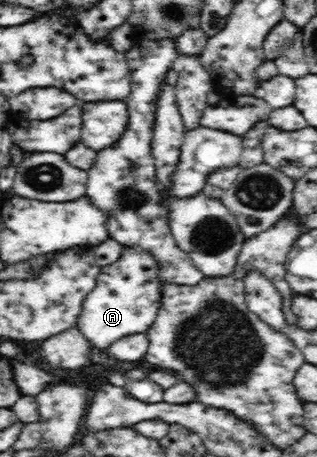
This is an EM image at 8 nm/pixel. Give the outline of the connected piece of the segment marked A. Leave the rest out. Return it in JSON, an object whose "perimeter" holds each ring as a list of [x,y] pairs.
{"perimeter":[[[122,245],[122,255],[118,257],[118,261],[101,267],[96,287],[86,295],[86,300],[82,303],[77,324],[82,336],[94,348],[107,349],[125,336],[145,333],[150,329],[160,309],[161,285],[164,284],[159,280],[157,263],[149,253],[137,247]]]}

